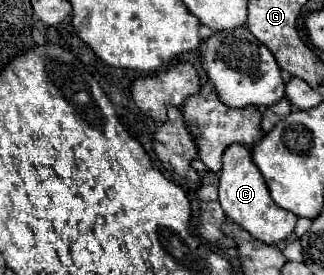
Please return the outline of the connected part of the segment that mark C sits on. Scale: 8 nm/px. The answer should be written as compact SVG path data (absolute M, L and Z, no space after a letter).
M230 145L222 155L218 199L220 199L220 205L228 219L238 223L254 239L258 239L266 245L274 245L274 243L288 239L298 221L298 217L294 213L288 213L288 211L276 207L276 203L270 199L270 191L266 191L266 181L262 179L262 173L254 165L250 149L244 145Z

